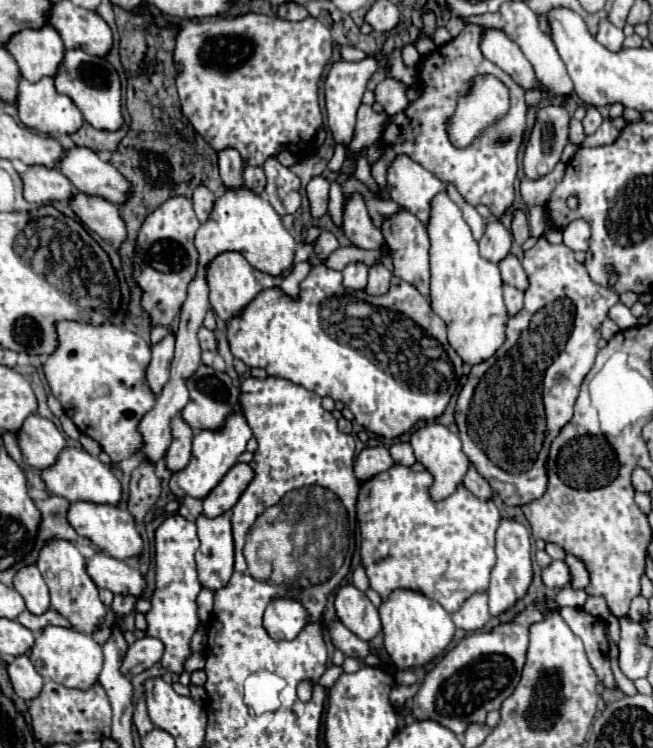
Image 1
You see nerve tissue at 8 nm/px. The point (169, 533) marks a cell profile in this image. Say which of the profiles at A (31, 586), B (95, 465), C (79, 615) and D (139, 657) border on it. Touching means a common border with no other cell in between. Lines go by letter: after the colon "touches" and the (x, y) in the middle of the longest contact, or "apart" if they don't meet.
A: apart
B: apart
C: apart
D: touches (160, 641)

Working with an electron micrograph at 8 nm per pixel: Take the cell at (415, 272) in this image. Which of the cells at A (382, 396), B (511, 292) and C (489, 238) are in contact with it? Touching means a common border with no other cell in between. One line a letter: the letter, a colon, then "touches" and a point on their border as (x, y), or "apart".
A: touches (412, 285)
B: apart
C: apart

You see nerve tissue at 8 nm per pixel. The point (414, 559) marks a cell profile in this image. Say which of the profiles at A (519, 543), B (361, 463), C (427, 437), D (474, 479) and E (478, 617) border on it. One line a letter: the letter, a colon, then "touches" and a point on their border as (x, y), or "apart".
A: touches (495, 552)
B: touches (378, 473)
C: touches (432, 484)
D: touches (474, 493)
E: touches (466, 599)

